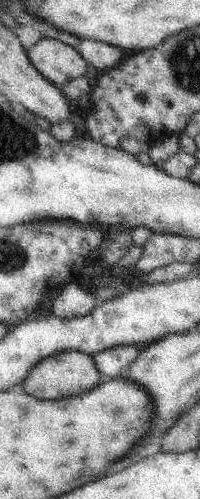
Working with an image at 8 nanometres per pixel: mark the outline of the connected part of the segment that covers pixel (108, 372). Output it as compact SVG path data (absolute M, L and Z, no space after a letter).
M119 345L92 356L103 378L112 379L125 374L133 361L137 360L141 350L138 345Z

